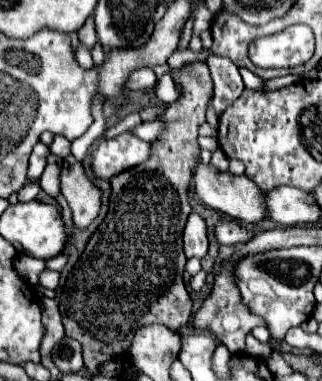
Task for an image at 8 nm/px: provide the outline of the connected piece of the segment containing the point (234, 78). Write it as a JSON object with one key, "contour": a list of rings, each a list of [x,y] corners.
{"contour":[[[209,56],[207,64],[213,78],[213,88],[215,88],[211,106],[215,108],[217,114],[223,114],[241,96],[241,92],[245,90],[245,84],[239,74],[239,68],[231,60]]]}

